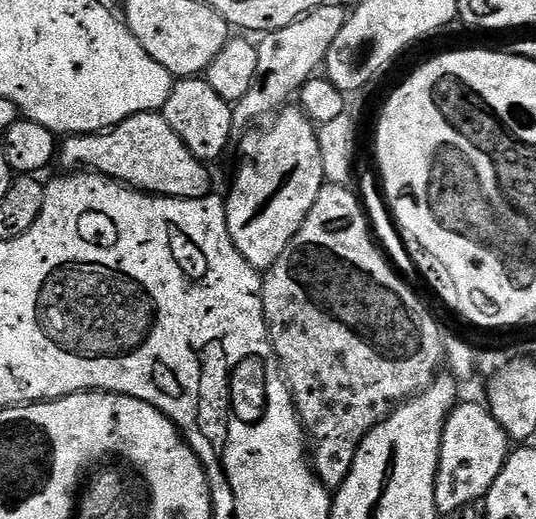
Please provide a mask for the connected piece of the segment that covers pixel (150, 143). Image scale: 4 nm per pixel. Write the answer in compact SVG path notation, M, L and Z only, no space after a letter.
M162 112L133 115L104 132L71 135L64 141L67 142L64 145L62 142L57 153L58 164L63 164L64 170L75 171L82 167L157 197L201 199L212 192L208 166L185 147Z

